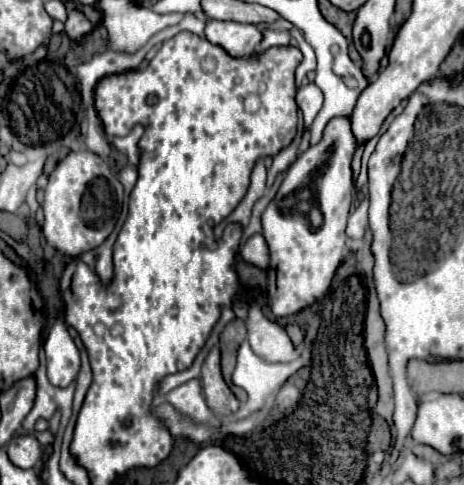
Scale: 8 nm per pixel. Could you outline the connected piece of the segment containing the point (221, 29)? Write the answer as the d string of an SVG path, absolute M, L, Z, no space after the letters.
M207 21L205 37L221 45L233 57L247 57L253 55L253 47L257 47L263 39L263 33L257 25L237 23L237 21Z

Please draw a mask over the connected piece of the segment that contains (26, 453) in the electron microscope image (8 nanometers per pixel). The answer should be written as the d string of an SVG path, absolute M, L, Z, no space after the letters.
M33 435L13 437L7 445L7 455L11 457L13 465L21 469L31 469L41 457L41 445Z

